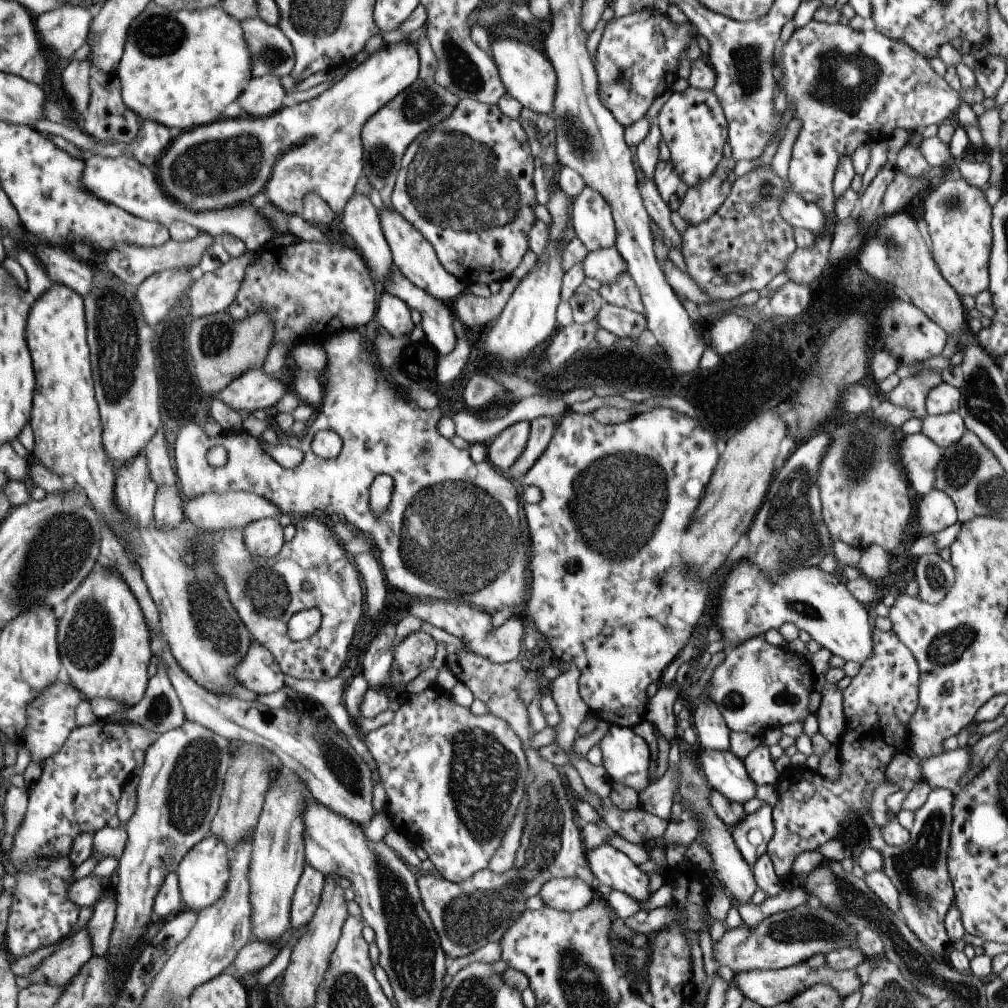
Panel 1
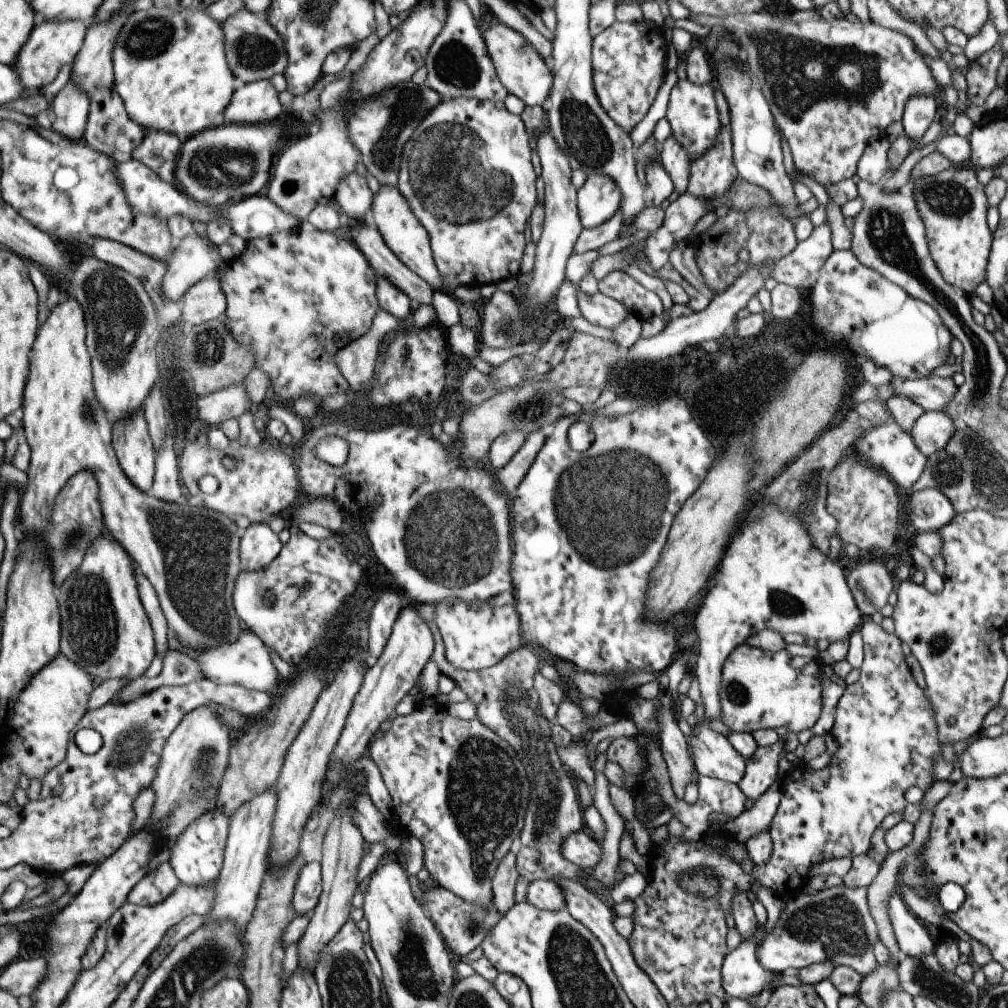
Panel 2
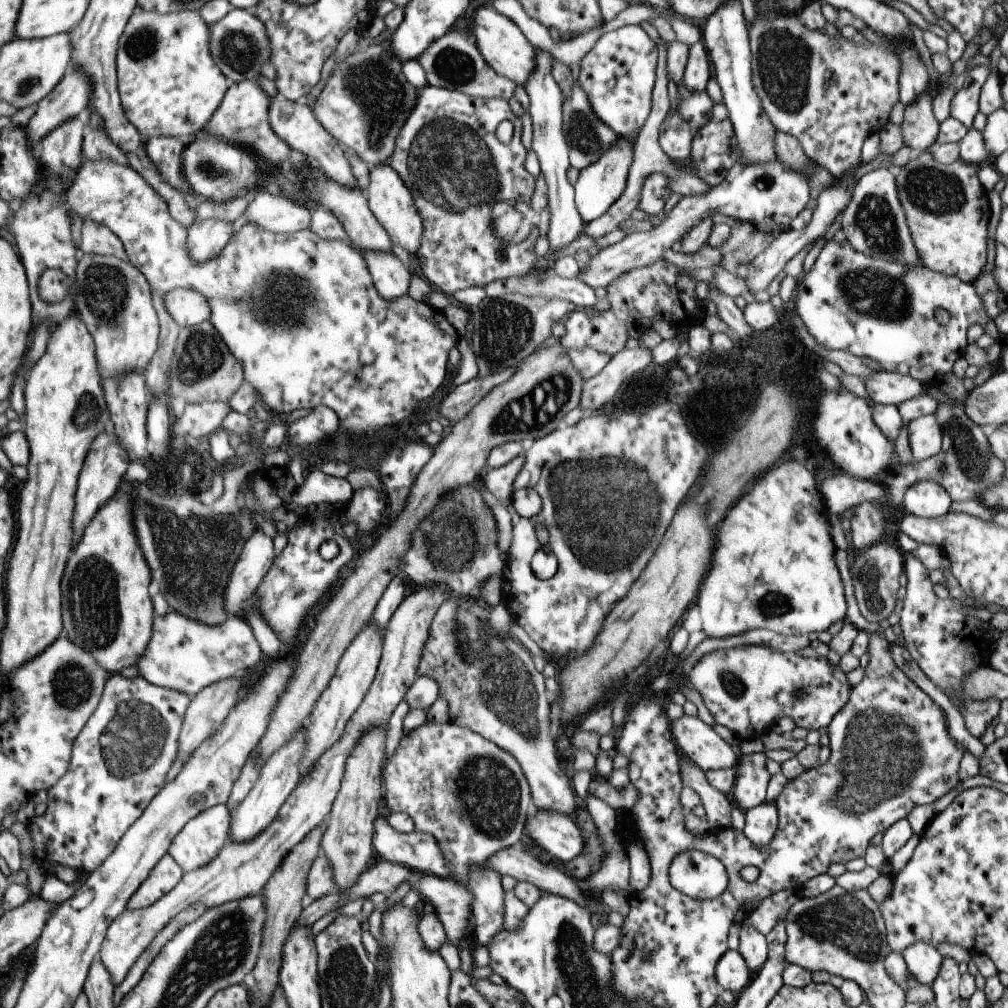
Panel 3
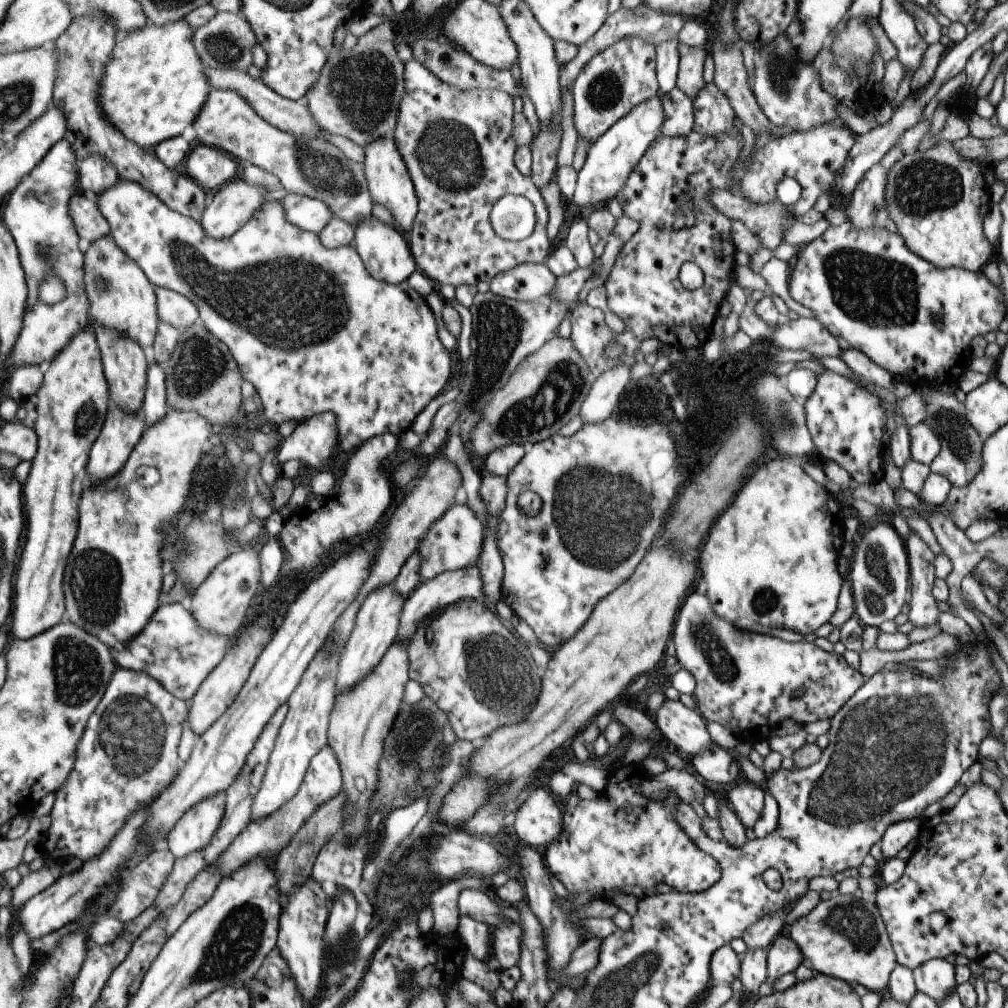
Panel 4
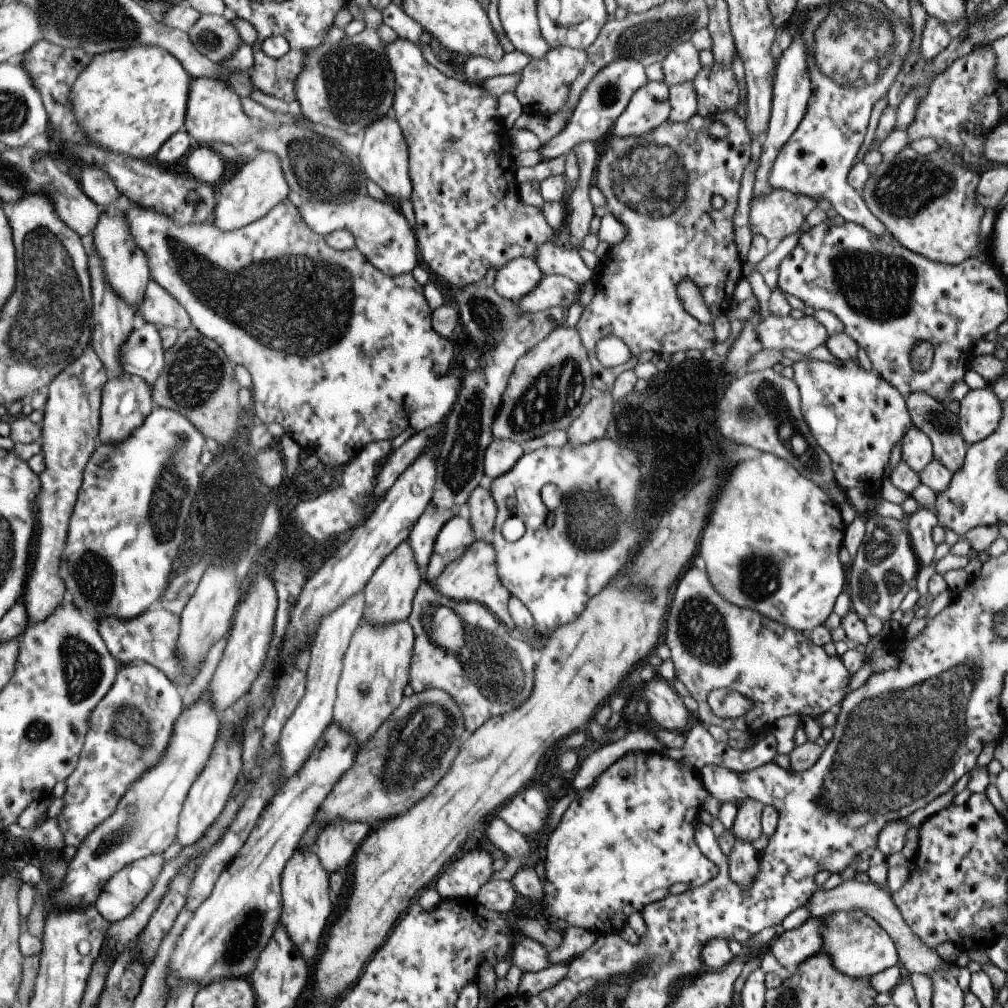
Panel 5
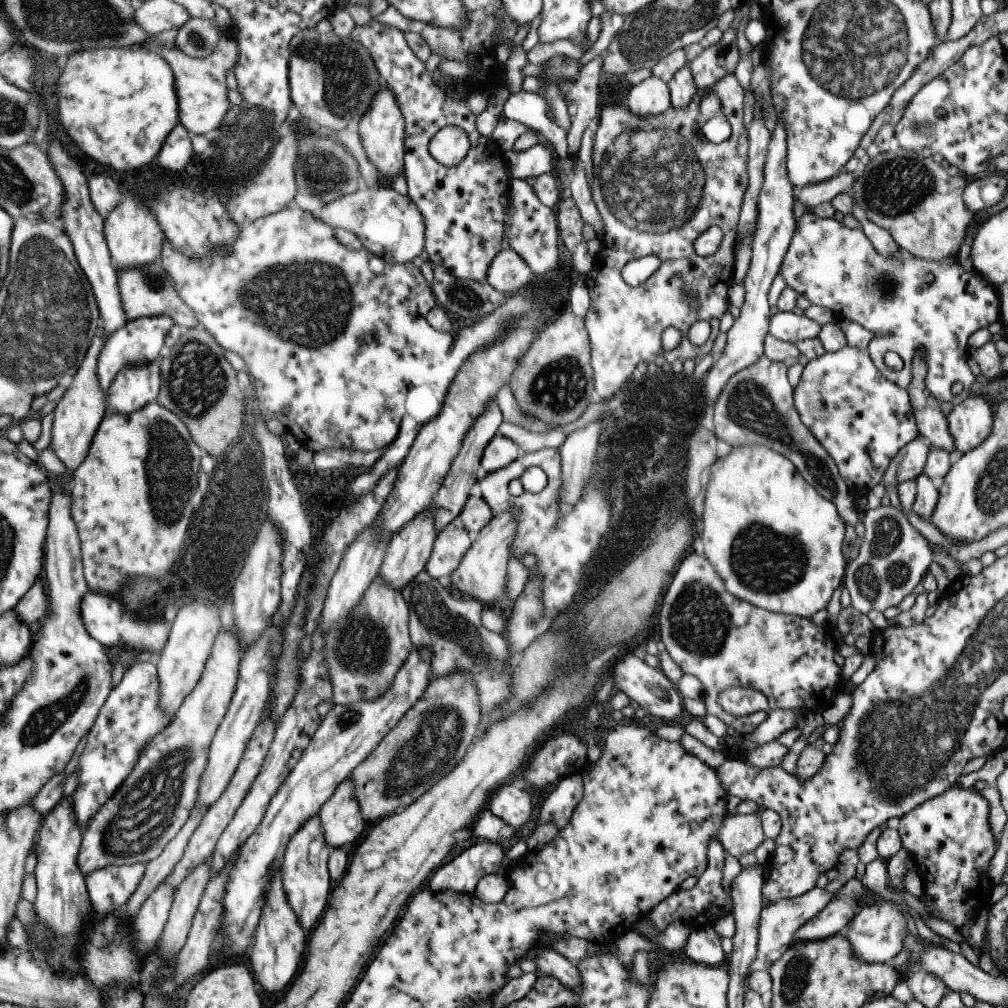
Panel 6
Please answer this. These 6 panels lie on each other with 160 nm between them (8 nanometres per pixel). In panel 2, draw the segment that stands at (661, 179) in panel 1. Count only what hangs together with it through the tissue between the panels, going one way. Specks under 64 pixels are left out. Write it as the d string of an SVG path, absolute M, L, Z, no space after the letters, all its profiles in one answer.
M667 136L659 143L661 168L667 173L673 185L673 196L686 190L690 161L685 149L674 139Z

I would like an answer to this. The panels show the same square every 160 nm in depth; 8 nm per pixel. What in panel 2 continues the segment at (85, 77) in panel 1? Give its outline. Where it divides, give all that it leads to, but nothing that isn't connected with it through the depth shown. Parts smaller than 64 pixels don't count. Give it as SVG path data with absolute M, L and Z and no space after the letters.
M69 80L53 100L51 130L69 142L84 138L89 116L89 97Z

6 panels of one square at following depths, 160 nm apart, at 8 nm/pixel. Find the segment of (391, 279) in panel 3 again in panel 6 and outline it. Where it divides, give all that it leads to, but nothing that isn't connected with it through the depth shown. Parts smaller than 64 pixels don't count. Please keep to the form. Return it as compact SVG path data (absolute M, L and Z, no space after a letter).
M387 184L370 188L361 185L353 194L343 195L325 203L314 217L333 230L339 228L353 232L359 238L362 249L379 257L383 262L411 263L411 260L423 251L424 228L419 210L407 195L397 194Z

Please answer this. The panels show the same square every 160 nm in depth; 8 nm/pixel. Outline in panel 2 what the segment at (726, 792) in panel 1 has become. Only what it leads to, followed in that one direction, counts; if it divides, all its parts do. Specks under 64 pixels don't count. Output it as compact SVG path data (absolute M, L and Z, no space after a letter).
M701 723L691 729L686 743L692 748L692 763L699 775L733 784L739 782L745 759L729 744L726 736Z

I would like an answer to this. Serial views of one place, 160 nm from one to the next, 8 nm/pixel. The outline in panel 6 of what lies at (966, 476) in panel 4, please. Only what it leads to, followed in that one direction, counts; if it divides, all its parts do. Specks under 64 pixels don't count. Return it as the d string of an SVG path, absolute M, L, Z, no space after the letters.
M916 352L910 365L910 382L906 392L914 416L918 436L927 438L929 448L947 450L955 455L953 438L949 434L945 416L941 413L940 403L931 397L925 389L927 366L924 364L922 352Z

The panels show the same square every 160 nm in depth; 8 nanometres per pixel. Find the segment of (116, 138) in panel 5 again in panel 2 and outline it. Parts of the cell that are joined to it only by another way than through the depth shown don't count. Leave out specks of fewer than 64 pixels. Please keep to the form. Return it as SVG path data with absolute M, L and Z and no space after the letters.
M152 6L144 11L133 11L126 18L114 48L114 87L124 100L130 119L147 131L176 134L183 143L217 126L218 116L235 89L235 76L229 68L222 40L219 21L206 10Z

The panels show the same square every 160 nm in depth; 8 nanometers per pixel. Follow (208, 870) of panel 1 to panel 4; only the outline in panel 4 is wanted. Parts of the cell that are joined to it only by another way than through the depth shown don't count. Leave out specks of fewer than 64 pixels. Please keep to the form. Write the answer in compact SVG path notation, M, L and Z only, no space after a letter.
M224 791L208 796L182 816L166 843L176 858L186 858L211 842L225 816L225 796Z

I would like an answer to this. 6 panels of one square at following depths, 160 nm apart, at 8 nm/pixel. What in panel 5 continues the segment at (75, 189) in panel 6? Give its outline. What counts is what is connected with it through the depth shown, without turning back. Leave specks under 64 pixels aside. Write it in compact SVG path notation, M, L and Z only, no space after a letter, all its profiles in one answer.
M94 242L92 243L92 251L88 255L90 258L89 270L92 276L94 319L96 322L91 346L98 352L109 374L118 377L127 373L127 370L122 367L120 348L125 341L128 341L129 335L137 327L139 320L136 310L130 307L130 304L124 298L121 298L115 289L110 287L105 274L102 256L95 249Z

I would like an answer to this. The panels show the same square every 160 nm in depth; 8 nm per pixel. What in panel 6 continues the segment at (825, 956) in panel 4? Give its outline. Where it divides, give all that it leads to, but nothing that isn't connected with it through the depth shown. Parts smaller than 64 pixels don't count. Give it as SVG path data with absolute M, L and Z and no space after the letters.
M877 900L860 907L842 933L851 946L851 956L855 956L855 960L861 964L887 964L902 950L903 936L908 932L906 924L905 918L892 903Z

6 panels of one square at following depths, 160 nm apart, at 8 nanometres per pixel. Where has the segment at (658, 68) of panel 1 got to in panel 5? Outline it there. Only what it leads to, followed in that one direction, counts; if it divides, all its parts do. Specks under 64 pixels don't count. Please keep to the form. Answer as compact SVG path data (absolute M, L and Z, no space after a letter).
M621 57L612 60L604 66L595 76L585 85L583 92L579 95L565 126L555 136L552 136L546 143L538 148L541 161L548 161L557 156L566 155L577 143L587 141L595 142L600 136L607 138L607 132L611 130L615 119L623 112L627 106L631 95L641 88L646 82L647 77L644 67L635 59Z

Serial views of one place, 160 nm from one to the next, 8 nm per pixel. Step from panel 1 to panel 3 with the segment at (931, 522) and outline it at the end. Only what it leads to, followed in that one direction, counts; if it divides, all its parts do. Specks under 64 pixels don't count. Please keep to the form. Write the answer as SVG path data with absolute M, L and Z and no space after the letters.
M918 480L910 484L902 494L902 502L908 514L921 518L944 515L949 512L952 503L947 491L930 480Z

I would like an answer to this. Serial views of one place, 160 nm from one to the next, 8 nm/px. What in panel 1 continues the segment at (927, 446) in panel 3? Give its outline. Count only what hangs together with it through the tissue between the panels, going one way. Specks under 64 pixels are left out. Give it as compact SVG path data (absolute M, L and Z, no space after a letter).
M955 410L938 415L926 414L922 418L920 433L929 438L939 449L946 449L963 436L965 429L962 418Z

